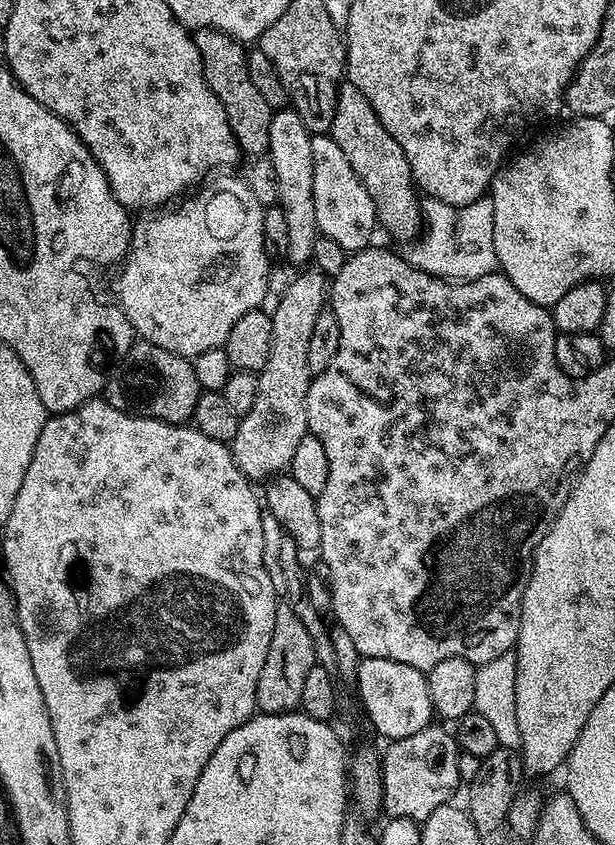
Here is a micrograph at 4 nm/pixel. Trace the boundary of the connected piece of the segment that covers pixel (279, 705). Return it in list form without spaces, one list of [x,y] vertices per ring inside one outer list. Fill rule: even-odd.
[[[287,602],[277,603],[270,650],[266,650],[266,662],[262,662],[262,674],[258,674],[257,709],[266,716],[297,711],[302,702],[304,683],[315,664],[314,642],[311,641],[309,631]]]

